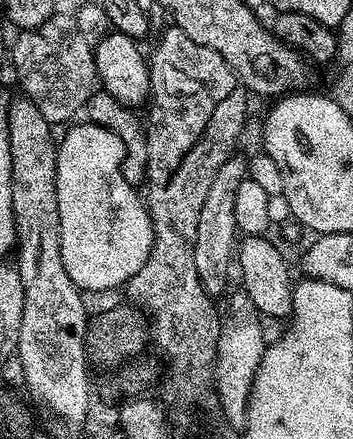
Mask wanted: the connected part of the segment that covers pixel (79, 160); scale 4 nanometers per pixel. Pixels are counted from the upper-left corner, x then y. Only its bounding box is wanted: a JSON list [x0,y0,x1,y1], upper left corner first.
[56,121,154,294]

